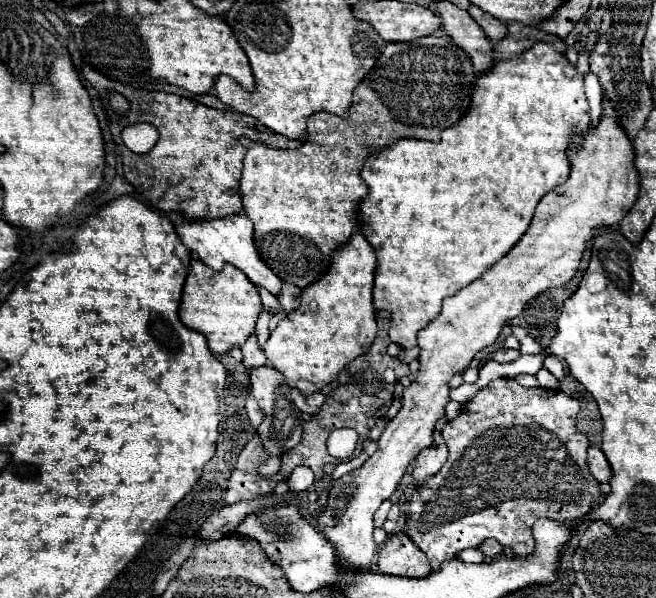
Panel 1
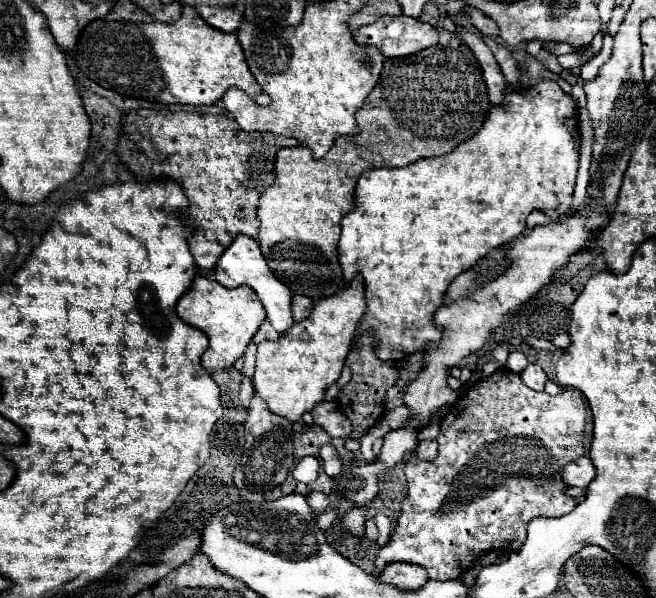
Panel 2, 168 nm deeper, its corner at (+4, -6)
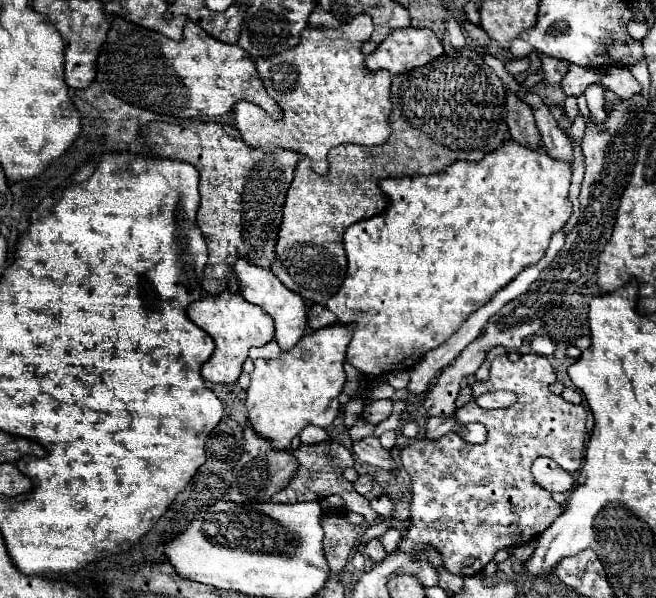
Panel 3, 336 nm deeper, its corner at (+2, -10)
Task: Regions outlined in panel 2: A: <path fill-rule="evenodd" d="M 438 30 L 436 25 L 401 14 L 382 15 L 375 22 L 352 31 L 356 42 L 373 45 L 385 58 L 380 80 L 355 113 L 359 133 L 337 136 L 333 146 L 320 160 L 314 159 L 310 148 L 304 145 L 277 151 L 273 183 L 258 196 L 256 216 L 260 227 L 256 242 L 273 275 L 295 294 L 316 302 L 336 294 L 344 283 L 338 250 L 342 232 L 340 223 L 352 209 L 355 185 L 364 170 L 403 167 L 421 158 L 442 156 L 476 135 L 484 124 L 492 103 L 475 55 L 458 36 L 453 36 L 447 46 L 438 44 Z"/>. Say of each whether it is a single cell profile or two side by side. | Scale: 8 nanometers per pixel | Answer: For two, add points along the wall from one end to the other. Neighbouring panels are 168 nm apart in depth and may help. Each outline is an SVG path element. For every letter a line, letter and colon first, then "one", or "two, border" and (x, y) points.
A: two, border (438, 45), (424, 47), (414, 53), (403, 56), (385, 58)

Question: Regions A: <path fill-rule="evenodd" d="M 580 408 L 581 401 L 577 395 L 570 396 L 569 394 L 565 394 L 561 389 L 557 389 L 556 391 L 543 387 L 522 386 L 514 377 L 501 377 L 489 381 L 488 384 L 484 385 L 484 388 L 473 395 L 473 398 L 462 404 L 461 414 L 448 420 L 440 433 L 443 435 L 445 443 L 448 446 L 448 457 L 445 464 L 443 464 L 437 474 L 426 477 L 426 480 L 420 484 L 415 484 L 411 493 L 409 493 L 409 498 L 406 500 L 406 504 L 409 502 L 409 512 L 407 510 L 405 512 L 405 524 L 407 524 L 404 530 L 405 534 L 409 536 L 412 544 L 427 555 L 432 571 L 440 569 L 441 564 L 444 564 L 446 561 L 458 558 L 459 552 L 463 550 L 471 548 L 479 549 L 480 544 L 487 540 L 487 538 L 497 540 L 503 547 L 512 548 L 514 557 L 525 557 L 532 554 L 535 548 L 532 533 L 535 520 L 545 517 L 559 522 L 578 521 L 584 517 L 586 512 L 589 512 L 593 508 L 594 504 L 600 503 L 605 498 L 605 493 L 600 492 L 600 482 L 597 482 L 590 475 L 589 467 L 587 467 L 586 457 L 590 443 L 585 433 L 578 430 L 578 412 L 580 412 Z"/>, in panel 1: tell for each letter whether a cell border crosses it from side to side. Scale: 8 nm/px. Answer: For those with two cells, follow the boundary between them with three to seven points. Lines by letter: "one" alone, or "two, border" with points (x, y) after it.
A: one

